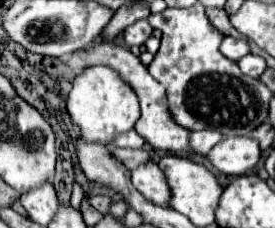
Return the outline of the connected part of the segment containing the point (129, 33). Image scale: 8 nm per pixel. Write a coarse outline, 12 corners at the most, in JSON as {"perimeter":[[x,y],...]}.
{"perimeter":[[147,19],[123,31],[127,47],[143,45],[149,39]]}

